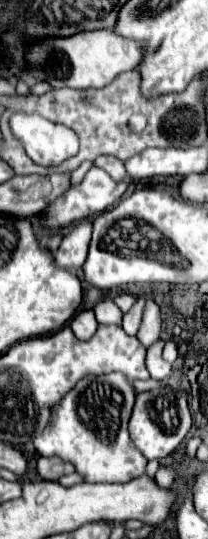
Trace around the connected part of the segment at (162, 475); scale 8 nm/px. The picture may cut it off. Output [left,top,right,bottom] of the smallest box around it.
[154,468,174,490]

